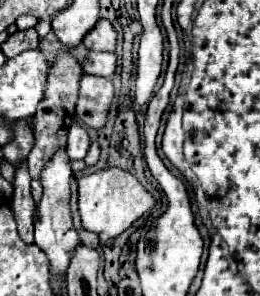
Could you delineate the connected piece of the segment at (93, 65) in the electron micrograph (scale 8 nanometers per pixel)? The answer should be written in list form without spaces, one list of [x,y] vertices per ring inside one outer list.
[[[89,52],[85,62],[83,62],[83,72],[93,74],[93,76],[103,76],[111,78],[115,74],[115,54],[113,52]]]

